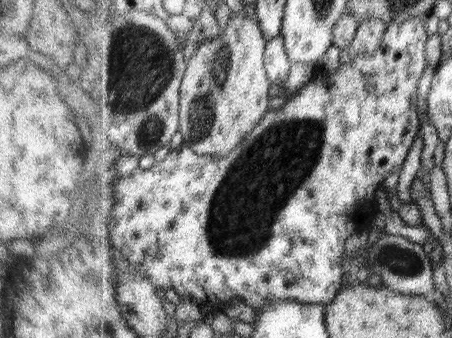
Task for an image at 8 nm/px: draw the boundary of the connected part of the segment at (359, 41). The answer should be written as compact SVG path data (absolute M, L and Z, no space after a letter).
M367 18L359 25L352 44L343 53L352 55L373 55L379 48L387 30L388 23L380 18Z

